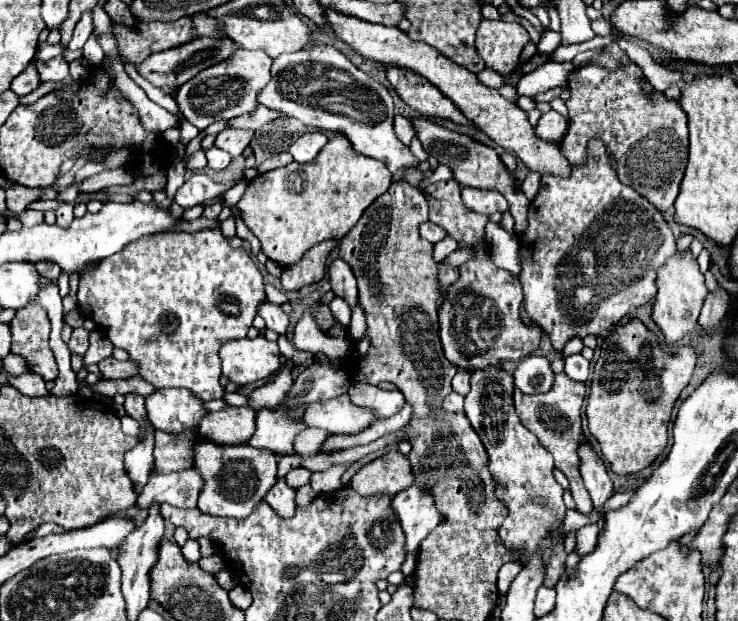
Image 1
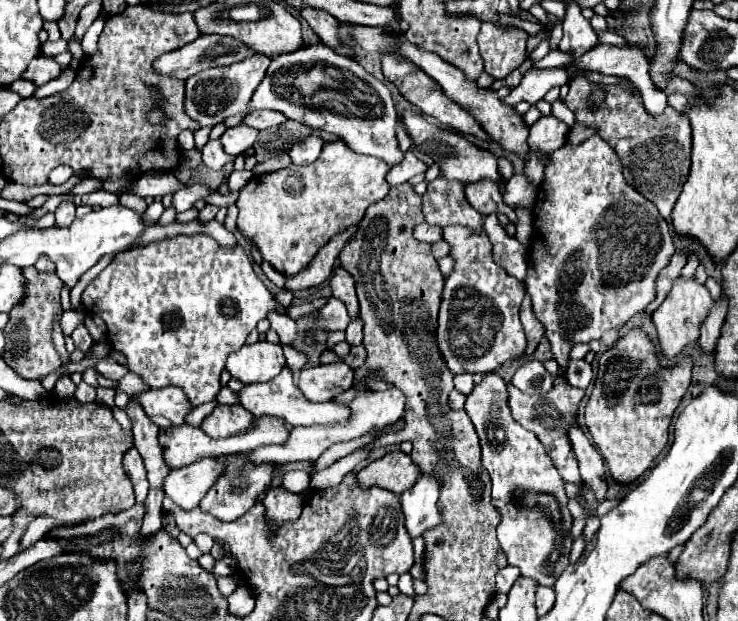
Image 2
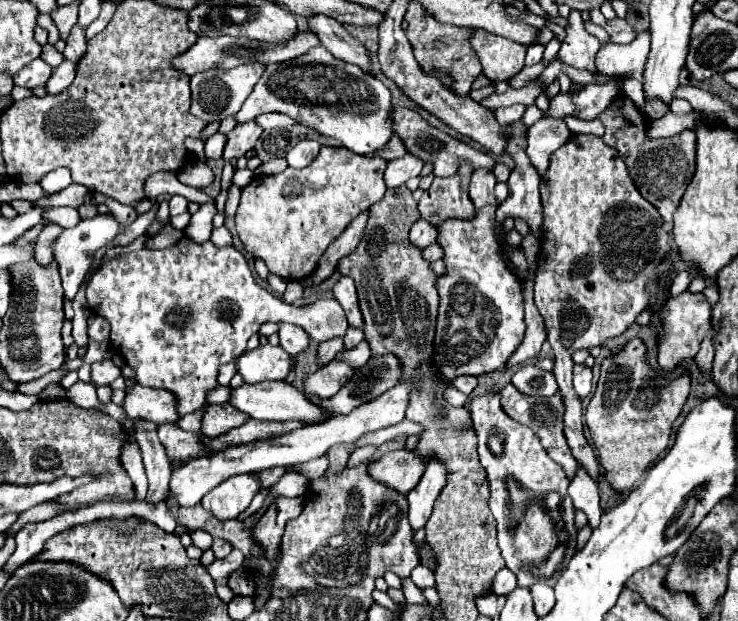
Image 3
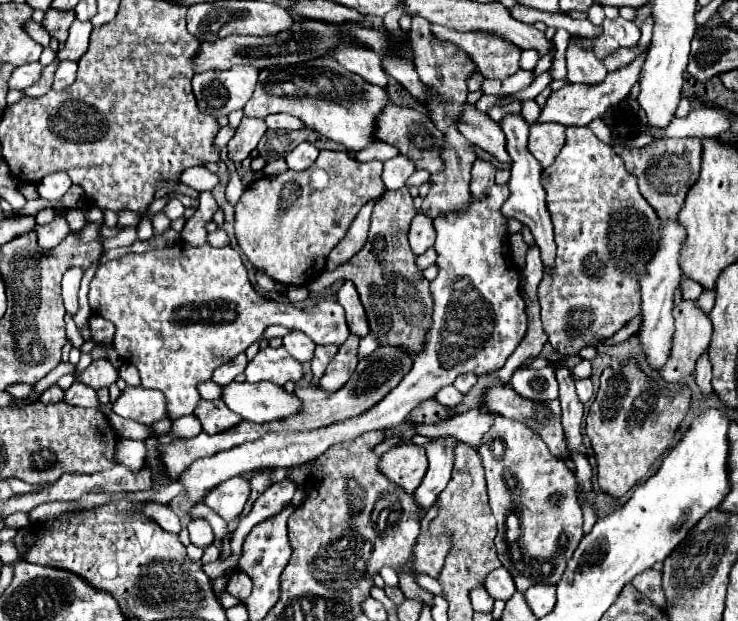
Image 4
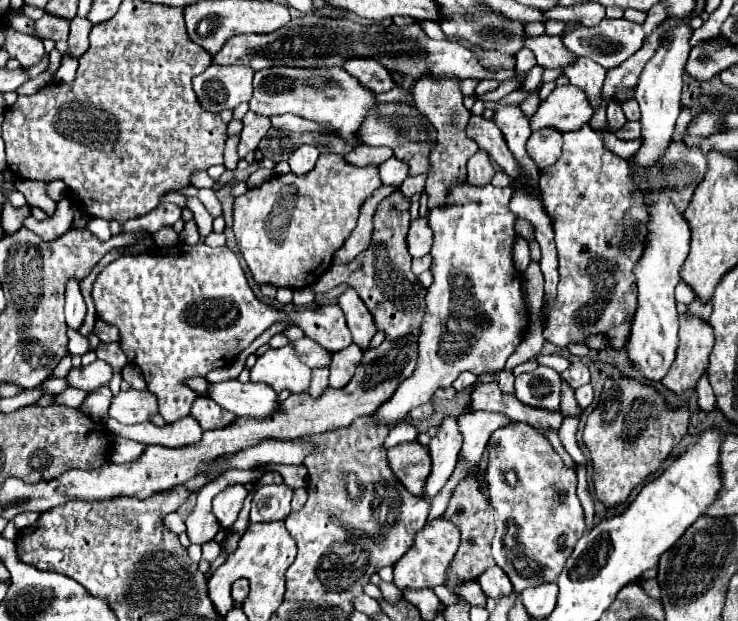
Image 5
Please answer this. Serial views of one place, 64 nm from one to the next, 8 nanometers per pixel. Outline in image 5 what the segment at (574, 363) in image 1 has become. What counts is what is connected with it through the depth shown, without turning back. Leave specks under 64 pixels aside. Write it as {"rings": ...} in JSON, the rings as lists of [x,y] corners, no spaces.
{"rings":[[[586,384],[586,386],[580,386],[576,390],[576,402],[582,410],[586,410],[590,404],[592,404],[592,398],[594,398],[594,392],[592,392],[592,386]]]}

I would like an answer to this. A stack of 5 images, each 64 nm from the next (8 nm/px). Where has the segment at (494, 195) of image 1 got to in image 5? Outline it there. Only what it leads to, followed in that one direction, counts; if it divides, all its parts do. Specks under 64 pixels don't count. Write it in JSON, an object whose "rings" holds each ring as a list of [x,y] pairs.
{"rings":[[[478,150],[476,156],[468,160],[468,182],[474,186],[486,186],[496,174],[496,166],[484,150]]]}

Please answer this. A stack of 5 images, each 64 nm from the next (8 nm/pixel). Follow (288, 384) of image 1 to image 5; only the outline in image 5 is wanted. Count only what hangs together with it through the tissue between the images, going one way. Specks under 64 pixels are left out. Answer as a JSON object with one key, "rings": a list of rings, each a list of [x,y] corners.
{"rings":[[[226,380],[208,386],[208,398],[236,416],[264,418],[278,406],[276,392],[266,384],[242,384],[240,380]]]}

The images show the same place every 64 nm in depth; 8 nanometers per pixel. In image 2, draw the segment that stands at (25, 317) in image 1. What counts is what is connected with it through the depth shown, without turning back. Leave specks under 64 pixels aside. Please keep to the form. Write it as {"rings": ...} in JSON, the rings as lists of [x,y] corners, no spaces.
{"rings":[[[34,266],[24,268],[24,280],[28,282],[28,290],[24,292],[24,302],[18,302],[10,310],[10,320],[4,328],[6,334],[6,348],[2,360],[26,380],[40,380],[46,374],[60,368],[60,354],[52,346],[52,322],[56,316],[62,314],[60,308],[60,290],[62,282],[56,272],[38,272]]]}

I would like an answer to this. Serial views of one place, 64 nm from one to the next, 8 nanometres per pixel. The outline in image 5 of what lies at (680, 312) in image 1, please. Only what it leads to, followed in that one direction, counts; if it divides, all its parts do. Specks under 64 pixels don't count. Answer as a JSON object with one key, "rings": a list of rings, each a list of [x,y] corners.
{"rings":[[[680,314],[680,346],[672,370],[662,380],[662,384],[682,394],[686,390],[696,390],[700,376],[708,368],[708,356],[714,346],[712,328],[700,318],[686,318]]]}

